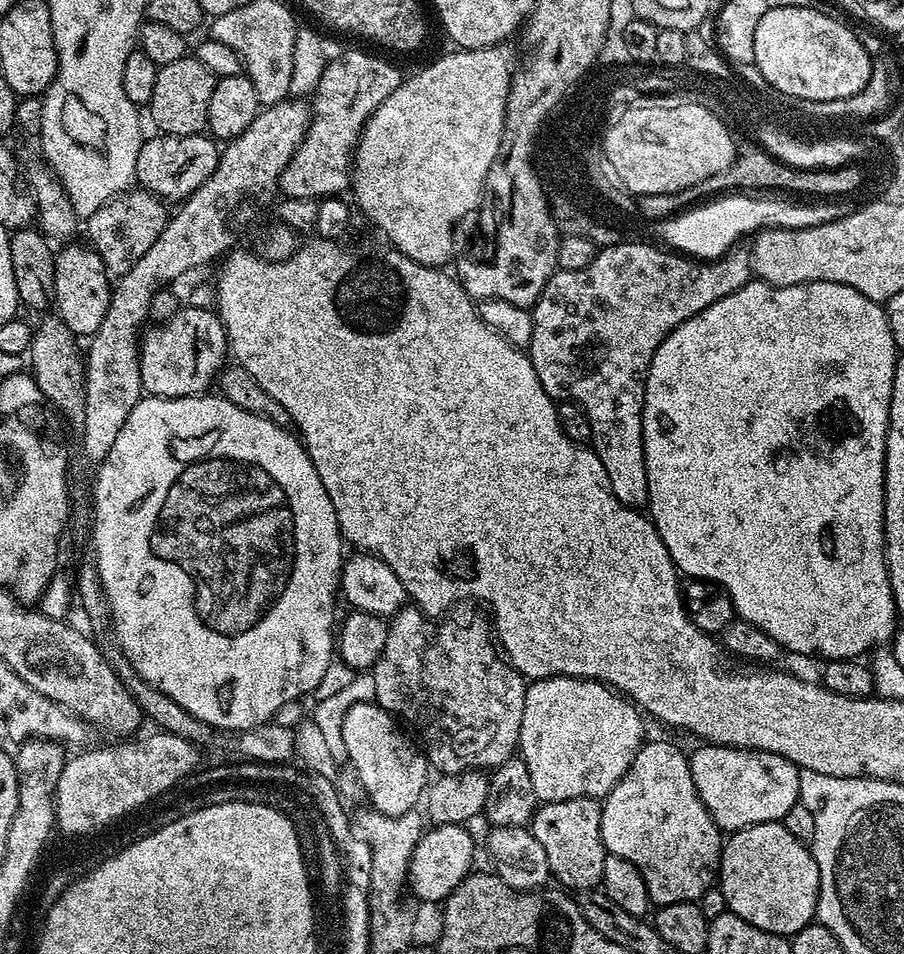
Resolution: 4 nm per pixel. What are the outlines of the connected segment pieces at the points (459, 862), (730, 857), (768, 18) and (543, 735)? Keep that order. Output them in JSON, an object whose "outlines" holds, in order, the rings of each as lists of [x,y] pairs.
{"outlines":[[[[438,824],[429,827],[413,848],[408,862],[407,887],[420,900],[439,905],[473,871],[472,859],[476,856],[476,844],[469,829],[462,824]]],[[[783,823],[755,824],[741,832],[731,833],[723,841],[718,887],[728,903],[727,911],[762,930],[791,938],[798,930],[813,923],[816,915],[816,903],[820,893],[818,862],[812,856],[811,847],[794,838],[794,834],[790,834],[790,830],[786,830]]],[[[782,6],[778,10],[768,11],[762,22],[758,22],[758,30],[754,30],[754,58],[754,68],[760,71],[760,80],[768,82],[782,95],[814,99],[816,102],[845,100],[858,94],[872,77],[874,63],[863,39],[860,41],[842,21],[811,6]]],[[[551,676],[550,678],[531,681],[524,690],[522,730],[520,731],[518,755],[524,760],[526,769],[530,772],[530,781],[537,801],[549,804],[550,802],[562,802],[570,798],[586,798],[587,796],[603,798],[607,796],[609,790],[626,774],[630,762],[634,762],[634,754],[640,749],[640,745],[645,743],[646,735],[644,736],[643,719],[645,720],[645,717],[641,715],[631,700],[598,680],[583,680],[577,676]]]]}

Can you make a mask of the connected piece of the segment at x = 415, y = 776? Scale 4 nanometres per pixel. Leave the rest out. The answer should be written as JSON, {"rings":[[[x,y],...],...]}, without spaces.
{"rings":[[[375,702],[356,704],[348,711],[342,724],[347,763],[352,764],[356,771],[356,776],[372,803],[369,805],[388,816],[401,816],[413,811],[419,800],[421,803],[430,784],[427,755],[419,747],[416,749],[408,741],[407,735],[409,733],[398,723],[397,717]]]}

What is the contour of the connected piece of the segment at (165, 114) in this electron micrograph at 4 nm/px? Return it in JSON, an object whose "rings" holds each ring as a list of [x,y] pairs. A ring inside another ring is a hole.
{"rings":[[[186,54],[178,58],[178,62],[161,64],[156,69],[156,81],[154,82],[154,94],[152,101],[146,105],[146,112],[152,115],[152,120],[156,123],[155,131],[165,136],[199,136],[207,129],[208,111],[210,110],[210,94],[214,94],[214,86],[217,77],[202,66],[202,62],[196,60],[195,55]]]}

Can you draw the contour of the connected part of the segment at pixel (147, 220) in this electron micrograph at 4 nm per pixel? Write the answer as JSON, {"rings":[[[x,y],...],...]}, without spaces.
{"rings":[[[136,186],[107,200],[86,218],[87,243],[102,258],[104,271],[109,277],[119,278],[126,274],[126,270],[130,270],[130,266],[134,266],[134,262],[138,262],[138,258],[142,258],[142,254],[146,254],[146,250],[154,246],[158,234],[162,234],[168,224],[170,208],[164,204],[167,203],[161,197]]]}

